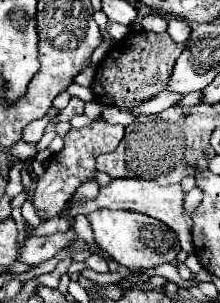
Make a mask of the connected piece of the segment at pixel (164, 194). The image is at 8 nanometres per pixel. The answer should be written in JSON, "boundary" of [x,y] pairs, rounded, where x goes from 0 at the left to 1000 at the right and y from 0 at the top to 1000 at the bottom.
{"boundary":[[[514,587],[486,614],[450,620],[450,640],[432,653],[332,653],[323,680],[295,706],[277,706],[295,726],[341,726],[341,713],[377,706],[405,713],[414,700],[450,686],[486,693],[595,693],[595,700],[641,700],[686,719],[714,719],[750,733],[823,792],[823,818],[841,832],[877,832],[877,792],[868,792],[868,713],[832,706],[832,647],[841,634],[823,627],[823,607],[777,607],[777,614],[723,614],[686,594],[632,594],[632,587]]]}

